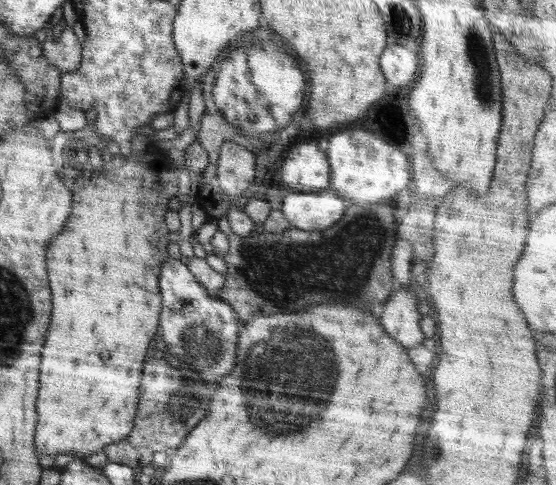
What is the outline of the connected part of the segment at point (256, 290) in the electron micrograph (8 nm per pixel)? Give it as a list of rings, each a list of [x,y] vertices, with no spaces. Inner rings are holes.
[[[393,198],[369,204],[371,206],[359,206],[347,202],[347,210],[341,220],[323,230],[309,232],[293,227],[281,234],[269,231],[258,233],[255,230],[249,236],[231,234],[228,236],[228,252],[223,258],[227,267],[226,279],[218,297],[233,307],[242,326],[257,313],[297,312],[321,302],[343,302],[347,296],[349,302],[365,302],[367,308],[371,308],[373,302],[381,302],[382,305],[393,292],[391,257],[399,236],[396,218],[393,216]]]

